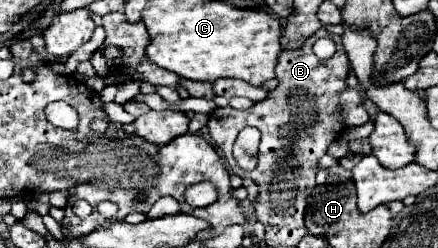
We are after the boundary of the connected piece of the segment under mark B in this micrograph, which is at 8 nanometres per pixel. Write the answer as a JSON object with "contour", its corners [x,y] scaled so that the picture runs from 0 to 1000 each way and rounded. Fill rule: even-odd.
{"contour":[[[731,113],[721,137],[699,153],[689,194],[644,202],[644,226],[635,234],[635,266],[630,266],[630,323],[639,339],[630,363],[612,379],[612,395],[603,395],[598,411],[584,411],[566,444],[539,444],[530,427],[493,435],[475,476],[479,556],[511,621],[530,694],[543,702],[548,718],[571,710],[571,726],[589,742],[594,774],[612,774],[626,758],[662,758],[662,742],[671,742],[671,694],[680,694],[680,742],[671,742],[676,766],[721,750],[717,702],[726,685],[731,629],[740,629],[749,589],[763,565],[781,556],[790,532],[776,379],[795,363],[795,339],[790,339],[795,290],[799,290],[799,258],[790,242],[790,210],[781,194],[776,145],[753,137],[740,113]],[[740,145],[767,169],[767,210],[749,242],[731,242],[712,210],[712,177]],[[562,508],[584,508],[598,532],[594,645],[580,694],[548,685],[530,629],[530,581],[543,532]]]}

